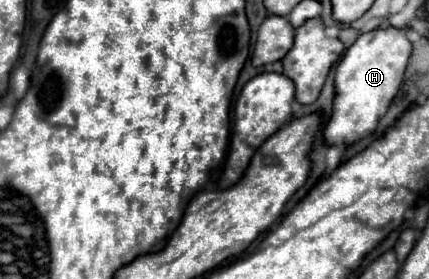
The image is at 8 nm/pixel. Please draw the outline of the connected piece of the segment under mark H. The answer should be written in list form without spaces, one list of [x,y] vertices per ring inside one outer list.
[[[375,29],[361,33],[359,39],[345,51],[335,67],[335,97],[333,113],[323,129],[323,141],[329,147],[349,147],[377,129],[379,119],[387,113],[397,89],[403,81],[403,71],[411,55],[407,29]]]

